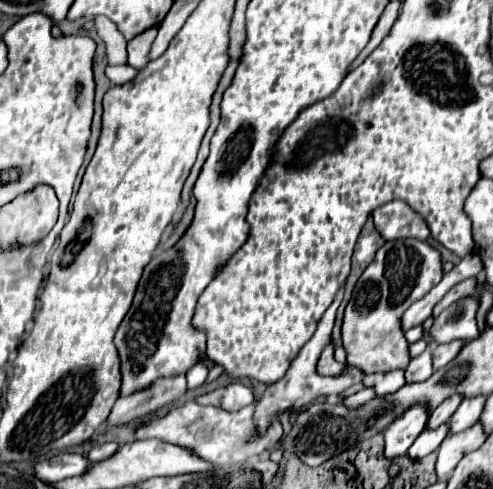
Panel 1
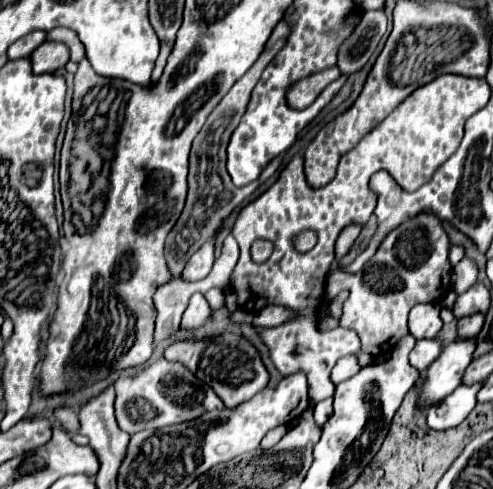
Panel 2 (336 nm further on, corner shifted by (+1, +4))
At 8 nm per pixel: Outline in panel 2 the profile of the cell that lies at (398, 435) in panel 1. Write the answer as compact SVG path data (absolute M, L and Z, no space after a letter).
M461 338L443 348L439 358L427 370L427 378L421 386L421 400L419 400L421 408L439 402L461 384L465 368L473 360L473 352L475 352L475 338Z

